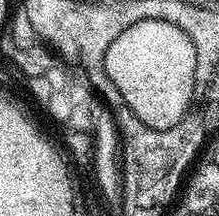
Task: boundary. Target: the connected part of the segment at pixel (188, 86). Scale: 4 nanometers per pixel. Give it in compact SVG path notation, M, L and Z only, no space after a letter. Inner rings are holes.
M138 21L116 35L102 61L109 79L116 85L123 102L135 112L136 118L142 120L148 127L154 129L170 128L184 119L191 112L190 101L195 100L194 76L196 75L196 49L188 35L173 26L172 23L158 21Z

